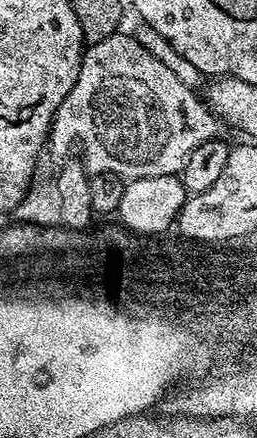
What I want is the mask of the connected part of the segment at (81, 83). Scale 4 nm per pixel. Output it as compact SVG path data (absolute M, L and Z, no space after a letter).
M119 30L104 38L104 42L96 42L83 51L76 82L72 90L68 90L64 102L60 102L50 124L49 151L65 157L65 152L73 144L78 144L82 151L82 167L90 176L116 174L127 182L140 178L178 176L192 152L219 135L220 121L195 89L184 86L184 82L180 82L180 78L164 66L164 62L152 58L152 54L148 54L148 50L144 50L133 35L125 36L124 33Z

